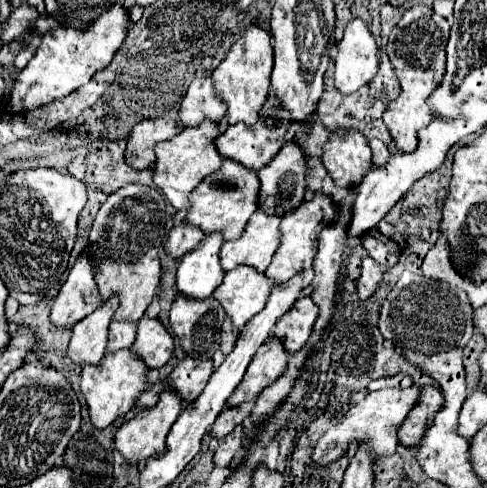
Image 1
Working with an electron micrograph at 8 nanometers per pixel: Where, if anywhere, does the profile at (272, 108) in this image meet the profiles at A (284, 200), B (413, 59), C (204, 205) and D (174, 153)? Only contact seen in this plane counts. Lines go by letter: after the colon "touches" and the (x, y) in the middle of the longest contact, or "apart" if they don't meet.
A: touches (273, 157)
B: apart
C: touches (241, 163)
D: touches (216, 148)

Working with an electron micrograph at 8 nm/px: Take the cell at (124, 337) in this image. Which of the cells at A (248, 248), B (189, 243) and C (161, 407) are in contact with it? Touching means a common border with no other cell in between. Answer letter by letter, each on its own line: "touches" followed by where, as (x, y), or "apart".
A: apart
B: apart
C: apart

